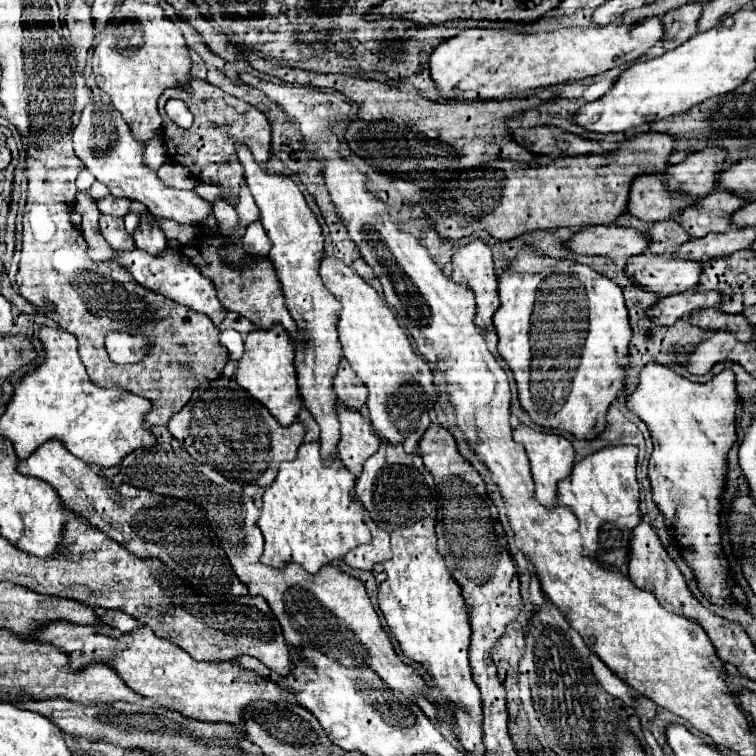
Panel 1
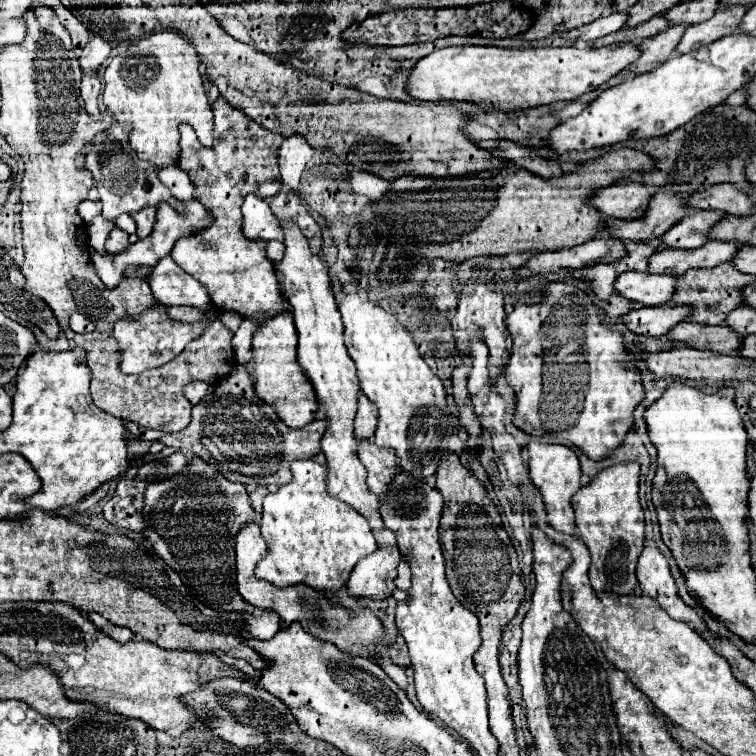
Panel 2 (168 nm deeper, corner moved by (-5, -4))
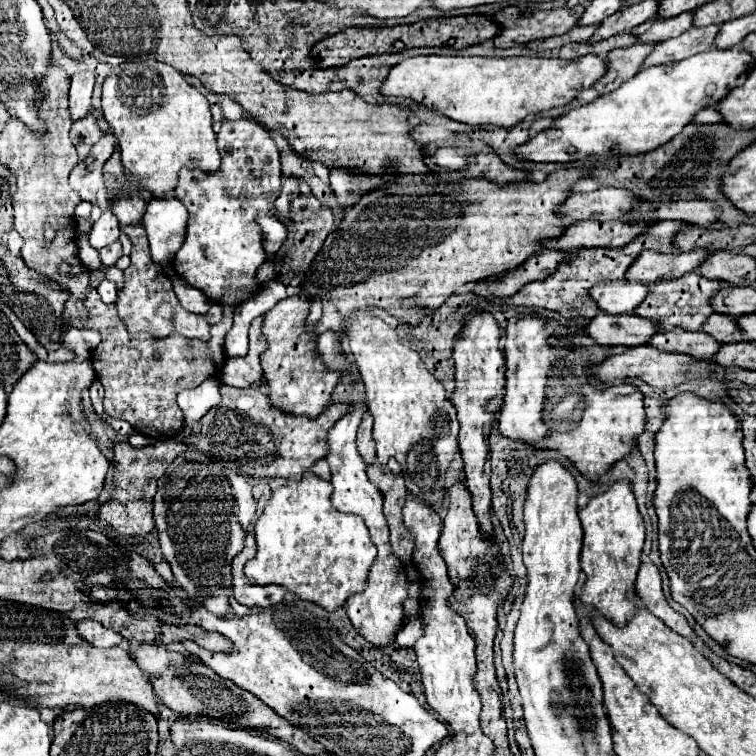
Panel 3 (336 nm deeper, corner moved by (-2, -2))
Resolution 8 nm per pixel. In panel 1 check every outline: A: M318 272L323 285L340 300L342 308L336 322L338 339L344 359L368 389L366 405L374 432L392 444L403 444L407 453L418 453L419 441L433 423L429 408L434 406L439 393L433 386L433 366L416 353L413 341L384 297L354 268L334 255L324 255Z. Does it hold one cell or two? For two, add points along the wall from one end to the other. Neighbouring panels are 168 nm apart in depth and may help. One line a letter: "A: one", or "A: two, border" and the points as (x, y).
A: one

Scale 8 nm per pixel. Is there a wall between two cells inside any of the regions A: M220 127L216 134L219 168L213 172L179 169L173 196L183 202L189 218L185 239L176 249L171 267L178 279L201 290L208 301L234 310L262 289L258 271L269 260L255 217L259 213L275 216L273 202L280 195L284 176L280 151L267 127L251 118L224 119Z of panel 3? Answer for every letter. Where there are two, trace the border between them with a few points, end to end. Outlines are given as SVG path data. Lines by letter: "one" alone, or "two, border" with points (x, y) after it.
A: one

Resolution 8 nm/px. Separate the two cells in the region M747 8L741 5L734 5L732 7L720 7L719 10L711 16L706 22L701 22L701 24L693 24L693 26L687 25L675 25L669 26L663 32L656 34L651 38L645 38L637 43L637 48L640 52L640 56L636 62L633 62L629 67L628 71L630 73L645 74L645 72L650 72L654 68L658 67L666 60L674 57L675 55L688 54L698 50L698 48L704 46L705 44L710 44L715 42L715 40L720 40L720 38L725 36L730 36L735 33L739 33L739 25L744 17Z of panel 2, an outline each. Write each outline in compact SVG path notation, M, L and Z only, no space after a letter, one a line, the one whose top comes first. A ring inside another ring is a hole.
M741 5L732 7L720 7L706 22L687 26L682 39L674 49L675 55L688 54L698 50L705 44L720 40L725 36L739 33L739 25L747 8Z
M683 24L669 26L656 36L641 40L640 43L636 44L640 56L636 62L632 63L628 71L634 75L645 74L645 72L654 70L666 60L674 57L674 49L677 48L686 28L687 25Z

